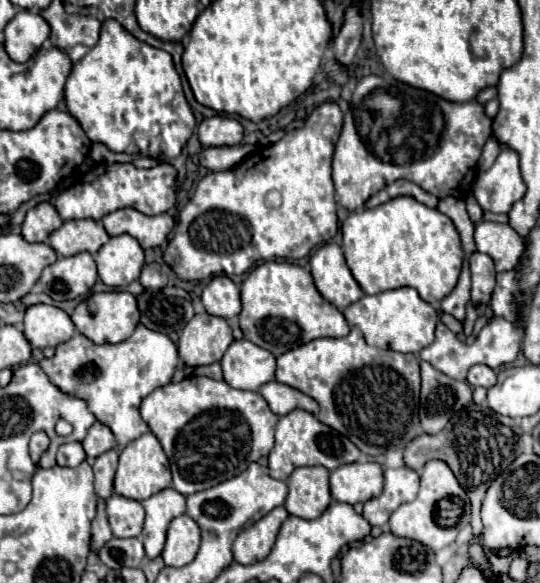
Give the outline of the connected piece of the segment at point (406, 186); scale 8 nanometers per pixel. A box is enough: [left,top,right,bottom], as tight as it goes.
[363,180,439,208]

